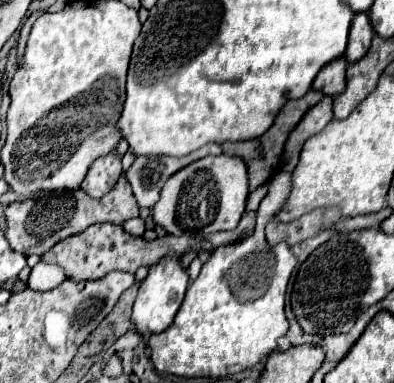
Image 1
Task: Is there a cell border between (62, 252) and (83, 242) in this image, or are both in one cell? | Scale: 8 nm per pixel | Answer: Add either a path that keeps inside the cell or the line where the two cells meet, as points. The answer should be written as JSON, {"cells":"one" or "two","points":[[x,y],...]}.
{"cells":"one","points":[[71,246]]}

